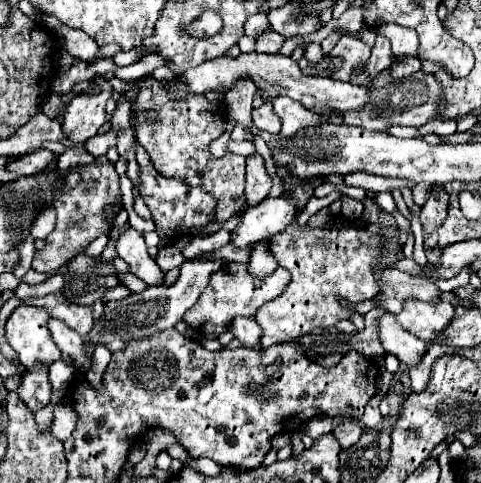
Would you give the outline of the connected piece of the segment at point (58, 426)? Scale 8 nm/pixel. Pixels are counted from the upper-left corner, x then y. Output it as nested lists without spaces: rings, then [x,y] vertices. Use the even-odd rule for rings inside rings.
[[[59,402],[55,406],[55,422],[53,422],[53,432],[59,440],[65,440],[67,436],[71,436],[71,430],[77,424],[77,414],[73,412],[73,406],[69,406],[67,402]]]

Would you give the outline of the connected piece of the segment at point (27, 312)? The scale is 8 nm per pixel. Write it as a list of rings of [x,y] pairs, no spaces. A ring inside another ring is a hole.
[[[23,304],[5,322],[5,338],[26,368],[36,362],[52,364],[62,358],[47,326],[49,318],[47,308]]]

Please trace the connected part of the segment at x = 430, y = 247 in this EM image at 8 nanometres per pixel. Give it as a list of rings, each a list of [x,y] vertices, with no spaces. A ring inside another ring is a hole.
[[[433,186],[429,200],[421,206],[421,224],[423,224],[423,236],[425,236],[425,254],[429,264],[441,262],[441,248],[437,244],[437,228],[445,220],[449,208],[449,194],[441,186]]]

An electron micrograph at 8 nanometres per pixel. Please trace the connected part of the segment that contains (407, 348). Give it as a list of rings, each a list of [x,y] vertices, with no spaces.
[[[387,312],[379,320],[379,340],[385,346],[385,352],[395,354],[405,366],[417,366],[429,348],[427,342],[403,330],[403,326],[397,324],[395,314],[391,312]]]

